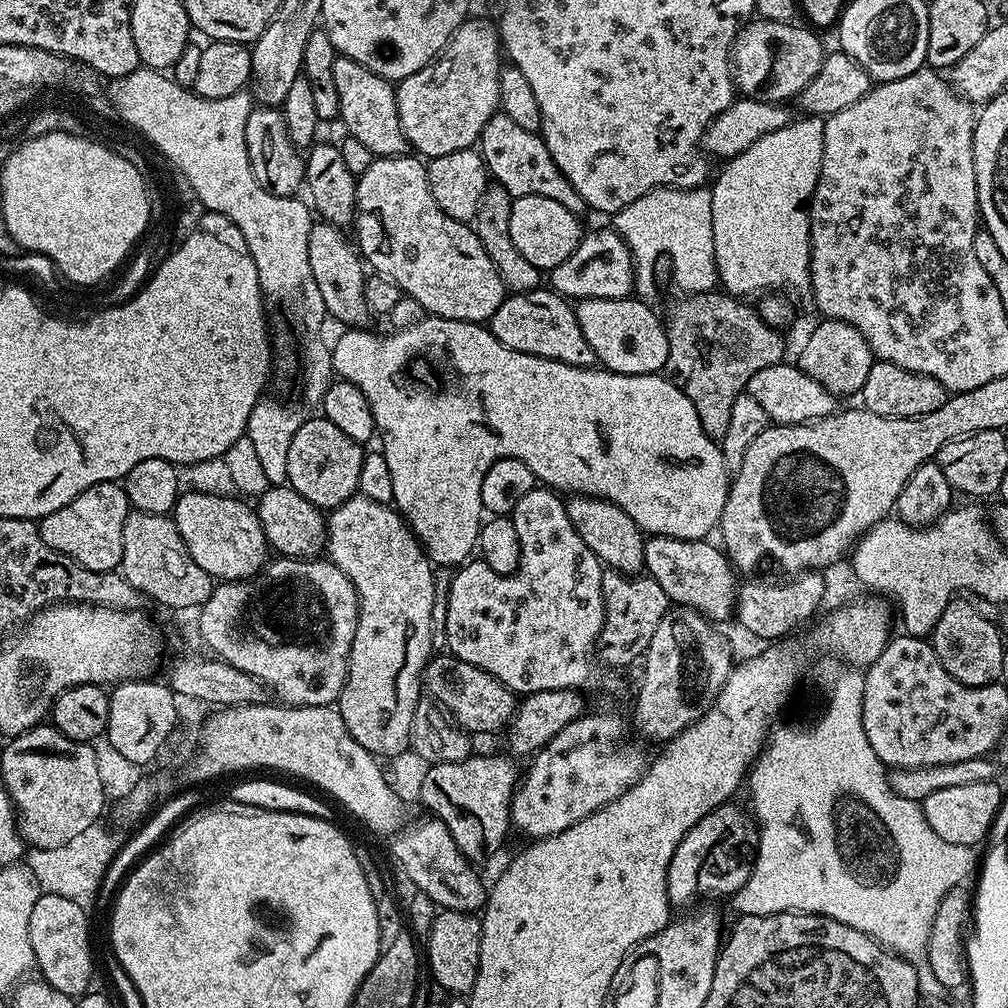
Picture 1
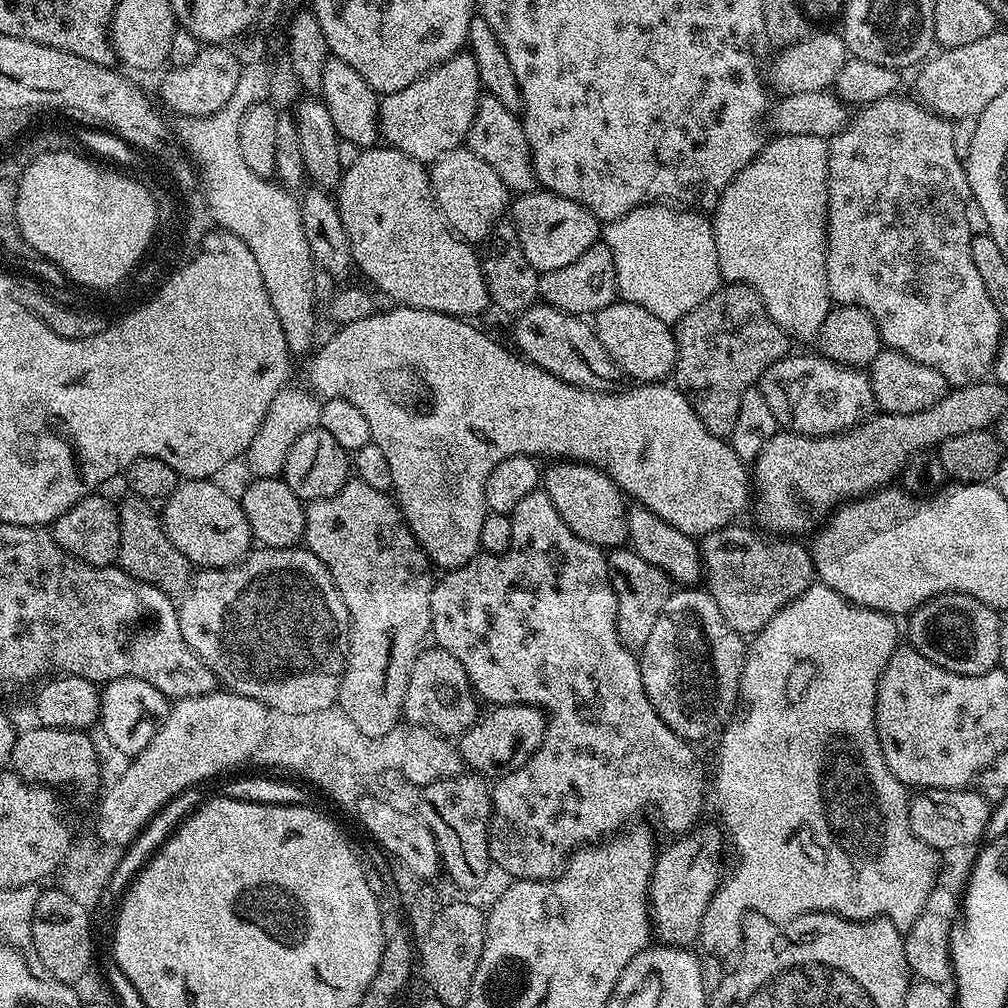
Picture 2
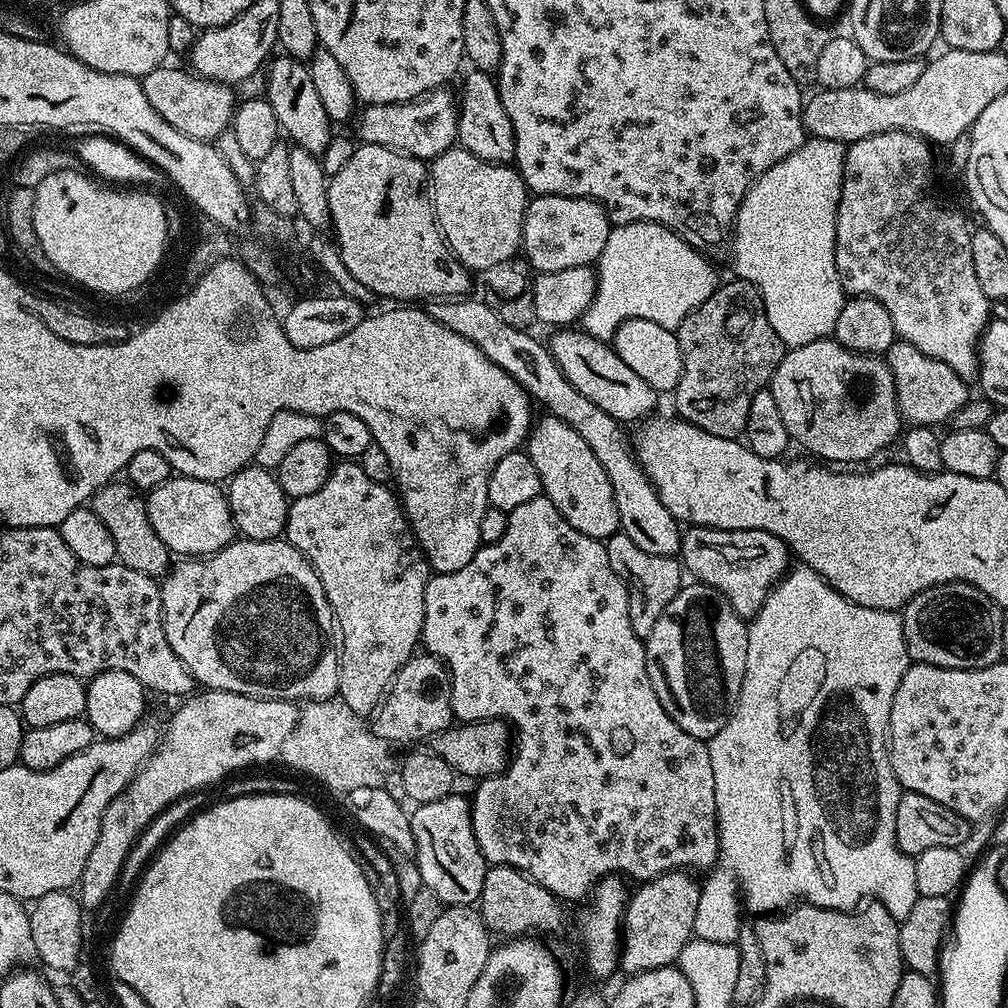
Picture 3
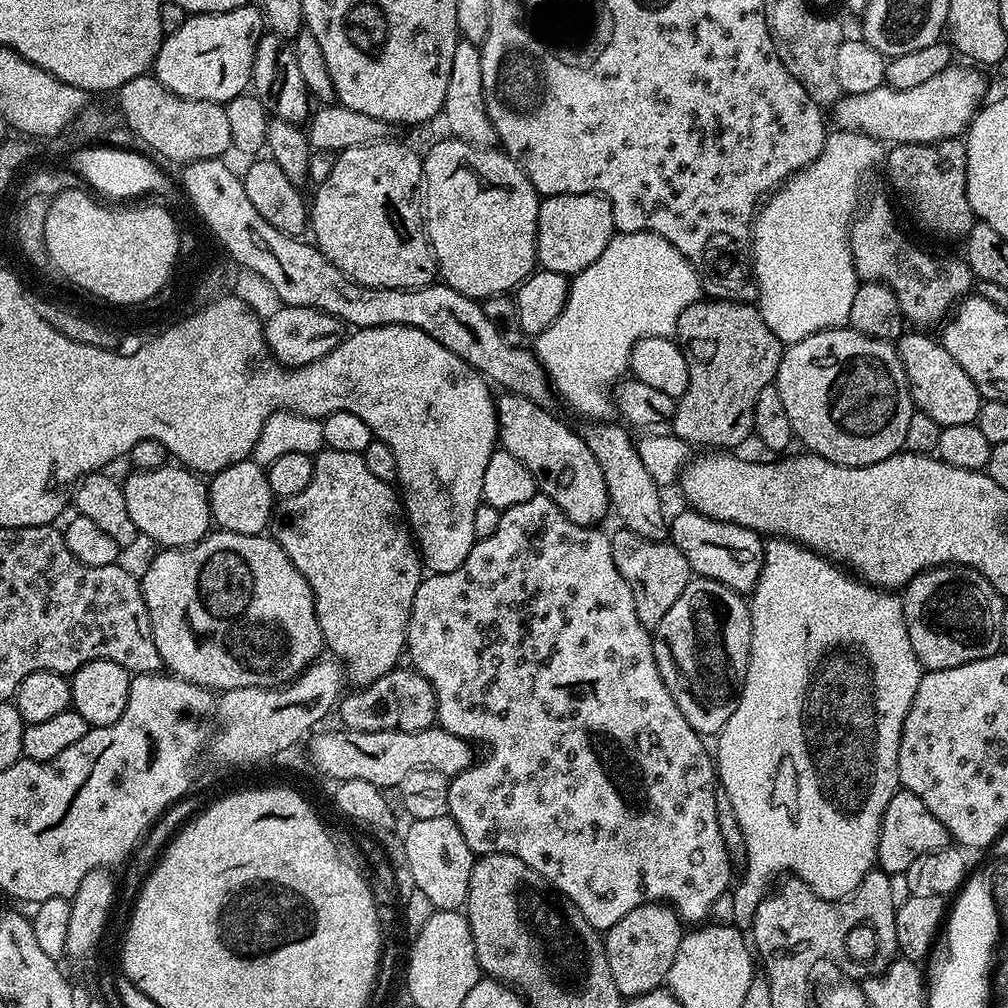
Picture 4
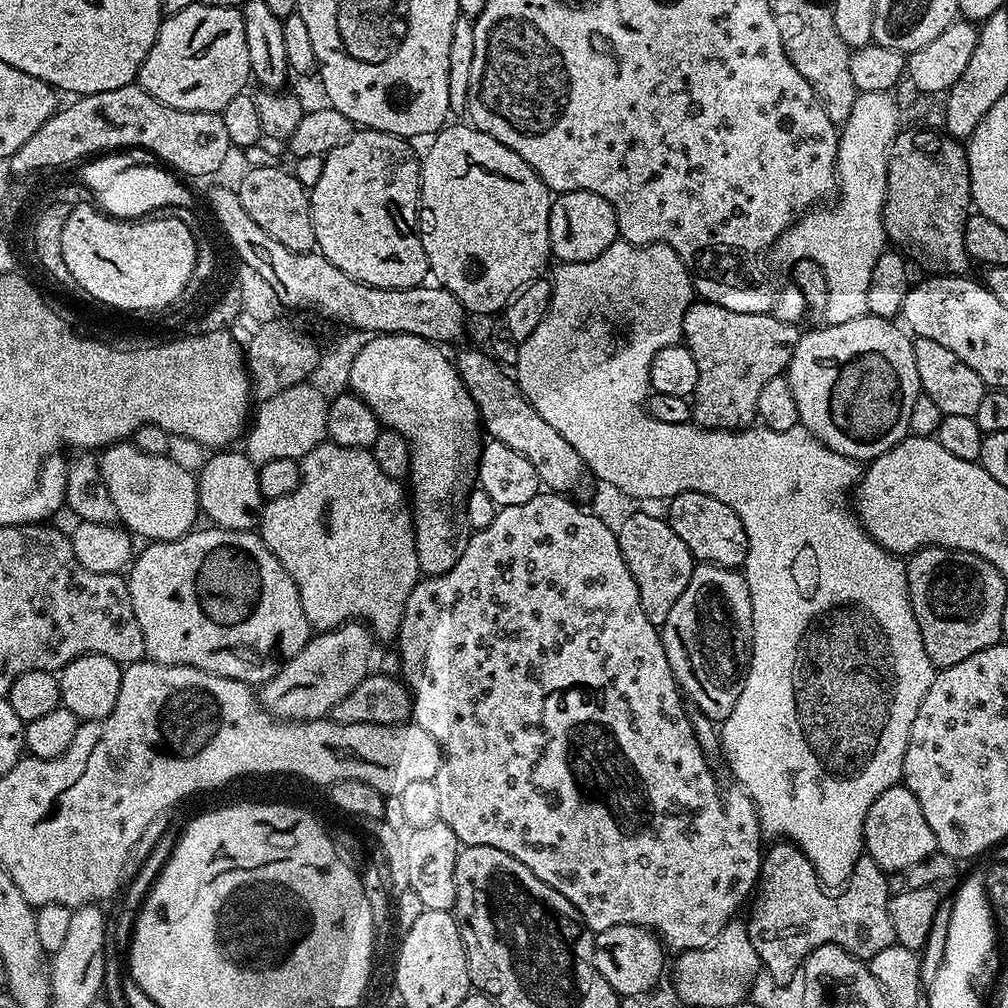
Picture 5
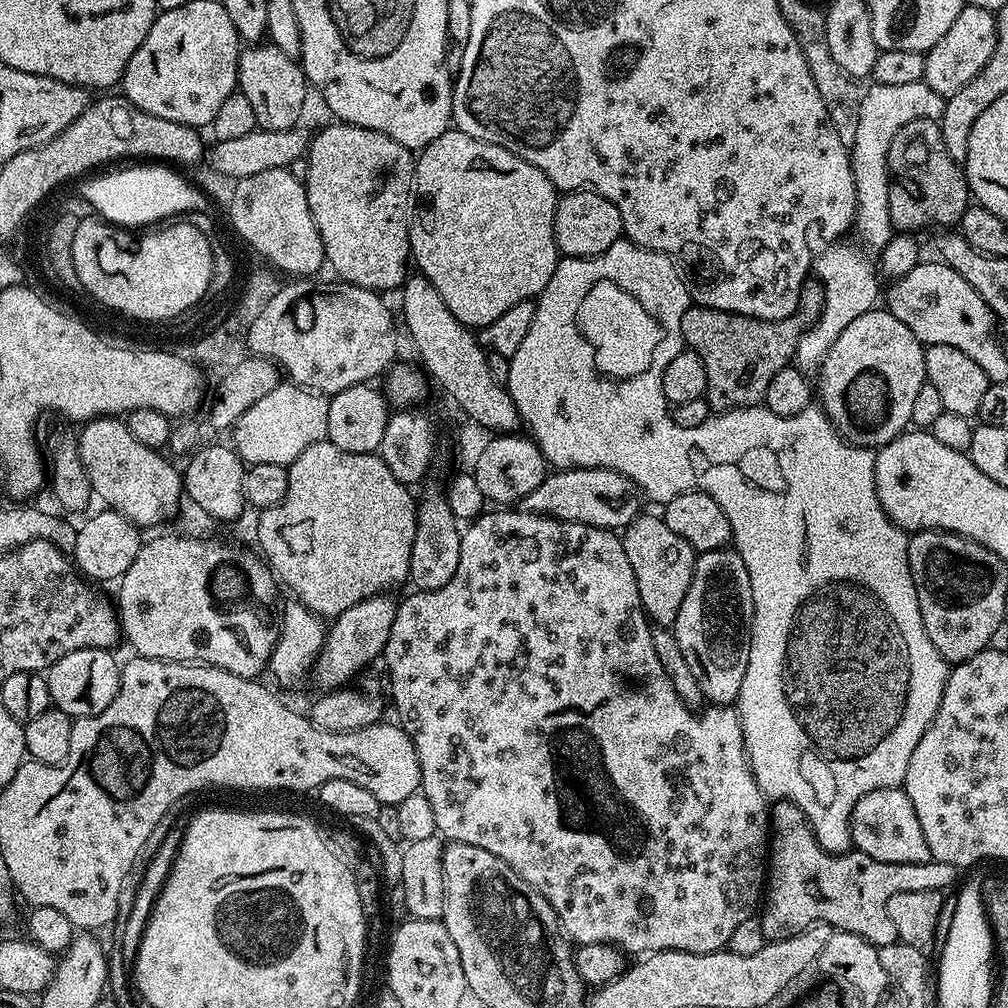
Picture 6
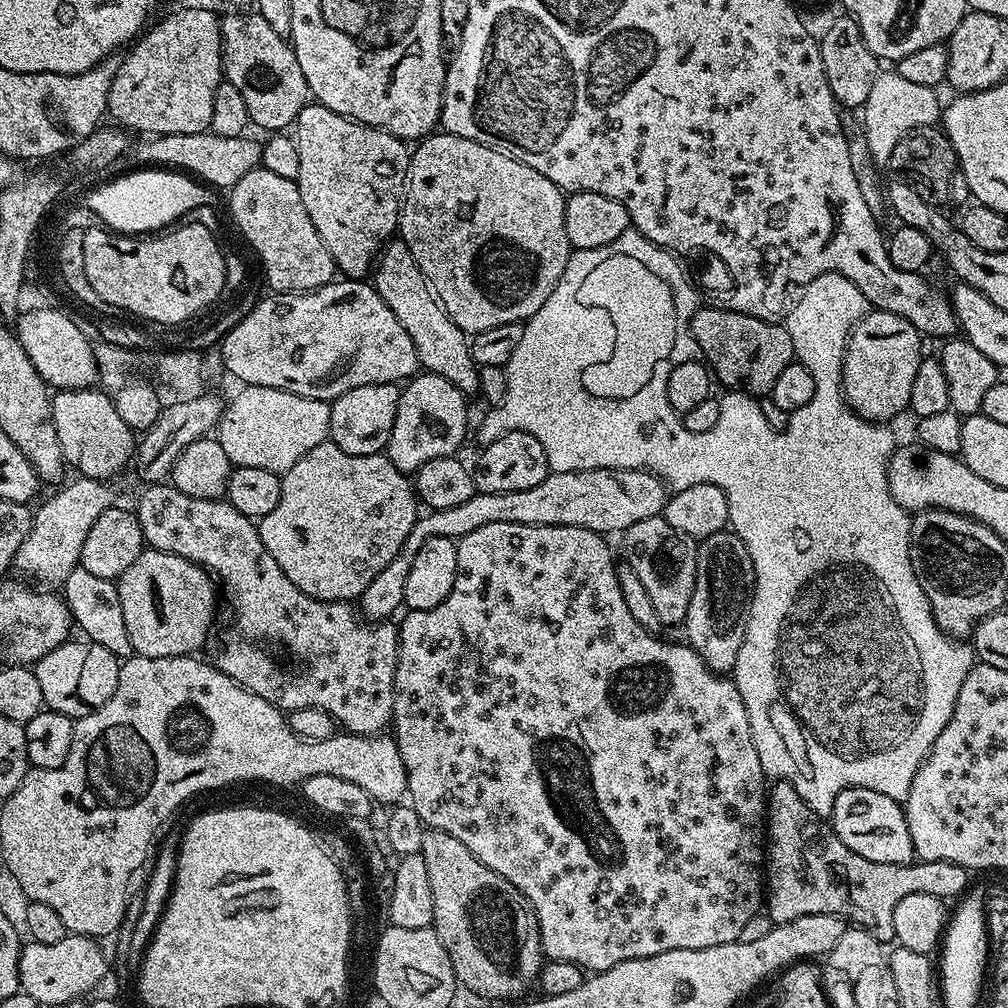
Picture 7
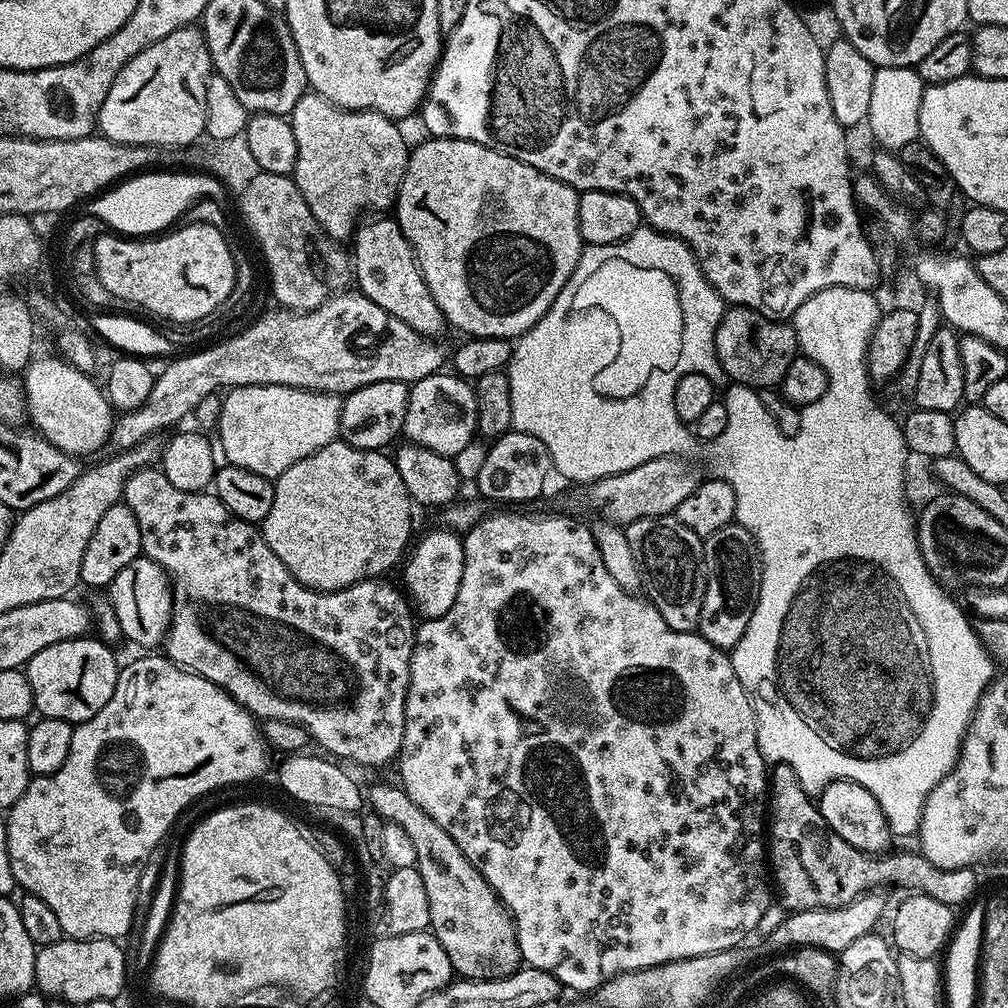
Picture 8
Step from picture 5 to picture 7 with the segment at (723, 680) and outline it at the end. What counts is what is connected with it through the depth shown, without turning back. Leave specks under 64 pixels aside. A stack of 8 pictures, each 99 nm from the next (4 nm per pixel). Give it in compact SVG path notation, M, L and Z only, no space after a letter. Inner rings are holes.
M725 530L710 534L702 541L696 553L694 598L690 598L690 610L686 610L682 631L688 635L688 647L693 648L714 673L731 673L738 662L755 587L754 562L750 562L750 554L736 532Z

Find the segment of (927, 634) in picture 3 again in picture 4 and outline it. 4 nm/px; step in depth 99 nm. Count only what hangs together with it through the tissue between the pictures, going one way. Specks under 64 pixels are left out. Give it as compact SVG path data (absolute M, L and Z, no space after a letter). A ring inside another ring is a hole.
M941 564L938 568L928 568L925 572L920 572L910 583L904 585L902 589L902 603L904 605L904 621L906 630L910 634L910 646L914 646L914 654L918 658L921 669L933 672L934 670L946 670L954 666L962 666L966 662L981 660L987 656L997 655L1002 648L1002 614L1006 611L1005 597L1000 595L990 581L978 570L967 568L961 564Z

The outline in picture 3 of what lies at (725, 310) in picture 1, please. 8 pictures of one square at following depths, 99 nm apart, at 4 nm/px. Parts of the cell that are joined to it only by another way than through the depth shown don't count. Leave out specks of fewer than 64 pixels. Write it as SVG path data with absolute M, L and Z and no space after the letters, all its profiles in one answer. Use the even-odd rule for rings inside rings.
M732 278L729 284L721 283L702 306L694 308L685 320L681 320L675 334L682 350L682 378L674 393L679 419L689 420L706 430L706 434L718 434L718 438L743 437L746 418L750 418L750 401L758 390L771 385L772 376L786 351L778 334L774 334L774 326L770 326L770 318L766 318L760 291L739 278Z

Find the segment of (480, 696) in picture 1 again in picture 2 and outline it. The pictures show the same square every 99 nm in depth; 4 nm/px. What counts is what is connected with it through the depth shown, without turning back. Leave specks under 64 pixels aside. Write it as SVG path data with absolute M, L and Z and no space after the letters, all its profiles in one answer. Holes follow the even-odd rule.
M428 647L421 651L412 667L412 677L404 699L403 719L408 719L412 726L433 728L445 738L459 738L481 715L481 701L472 689L472 682L468 679L462 662L458 662L458 658L446 650Z

